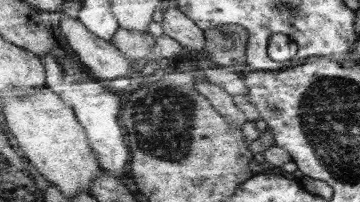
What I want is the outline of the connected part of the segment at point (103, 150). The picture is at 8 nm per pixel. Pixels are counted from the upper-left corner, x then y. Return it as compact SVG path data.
M57 45L56 49L43 54L40 57L47 69L47 86L51 91L55 91L57 96L61 96L61 100L65 104L73 108L77 119L88 132L88 140L92 146L92 150L100 156L100 165L104 173L109 175L117 171L122 175L125 165L130 163L132 158L131 148L125 145L125 126L119 125L119 111L121 110L121 101L115 93L111 93L107 89L107 85L103 87L99 81L93 81L91 77L87 79L88 73L83 73L83 69L73 63L73 57L67 53L66 49L61 45Z

